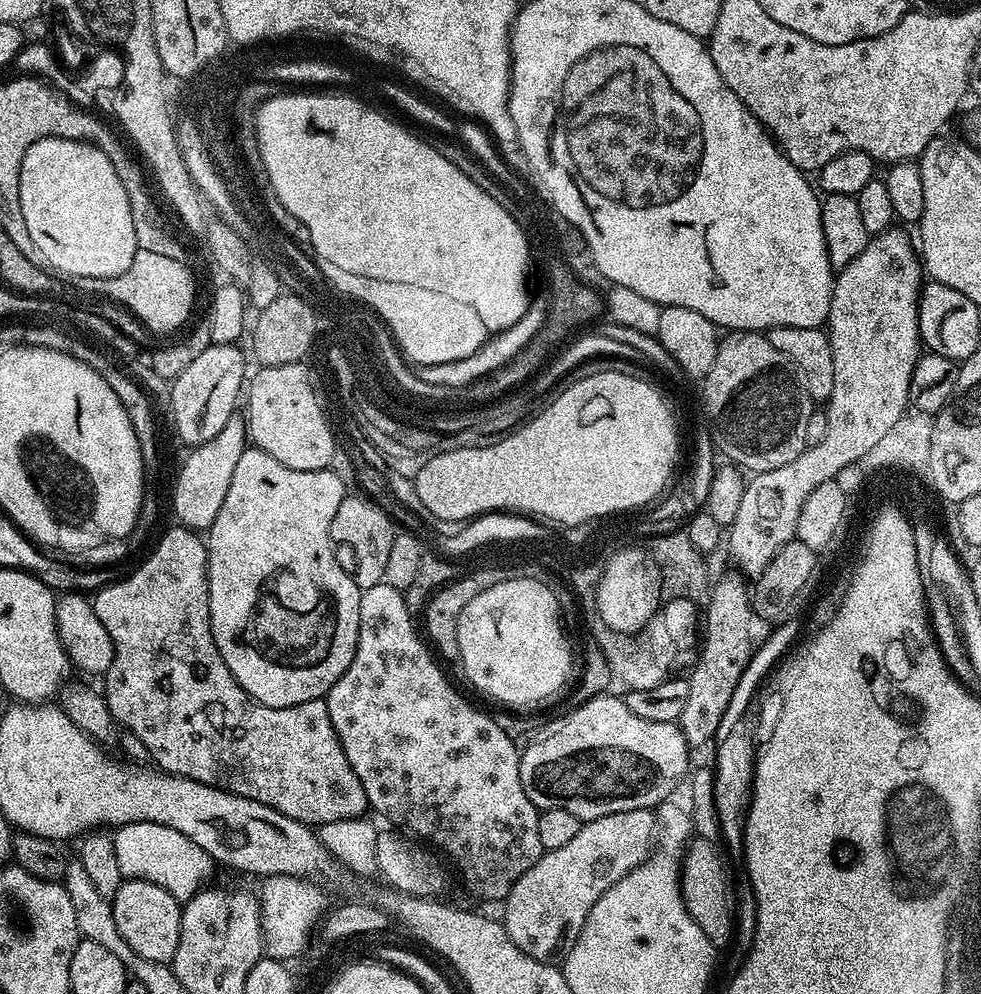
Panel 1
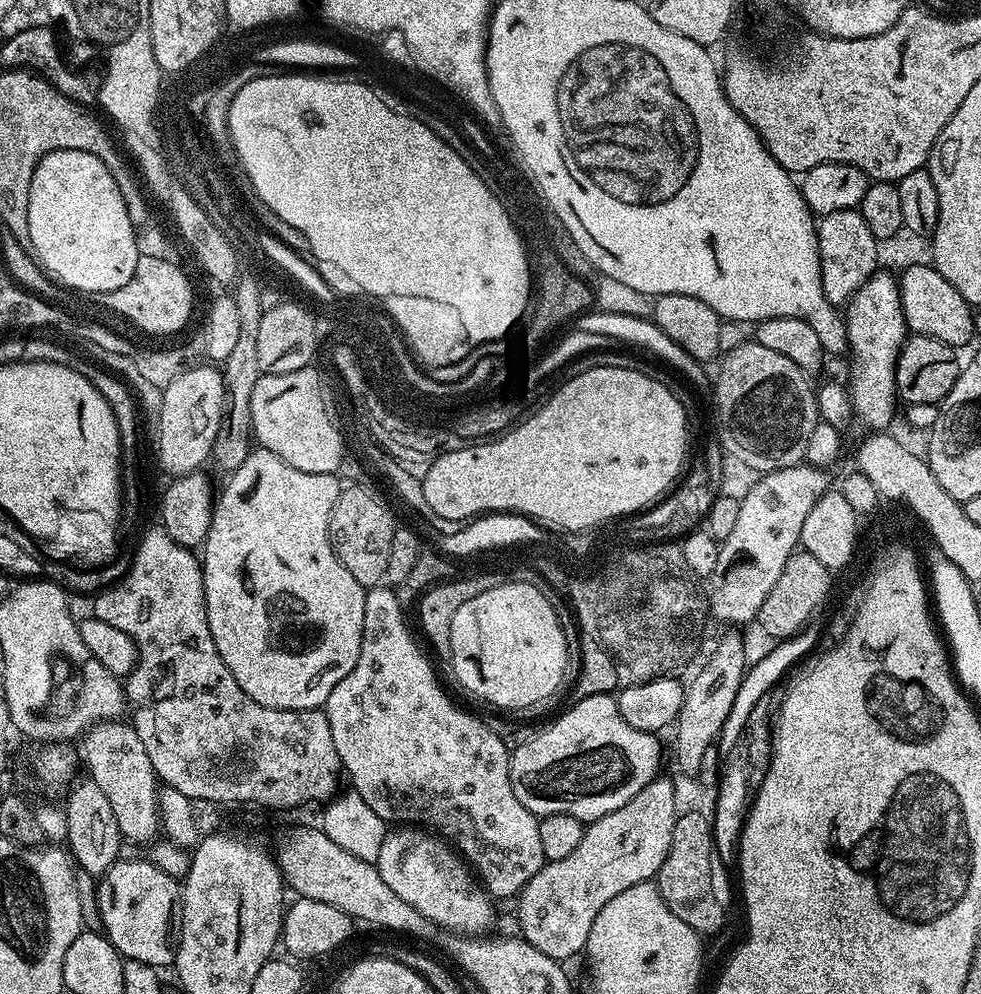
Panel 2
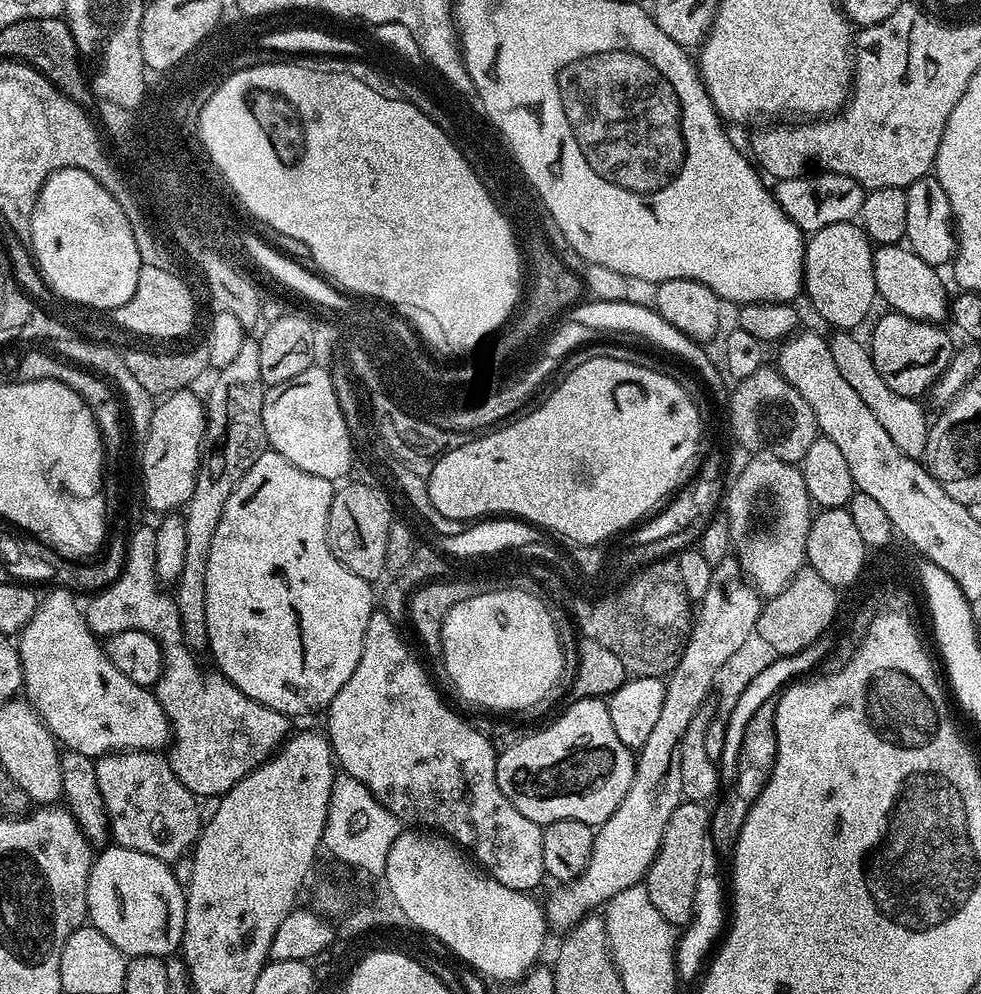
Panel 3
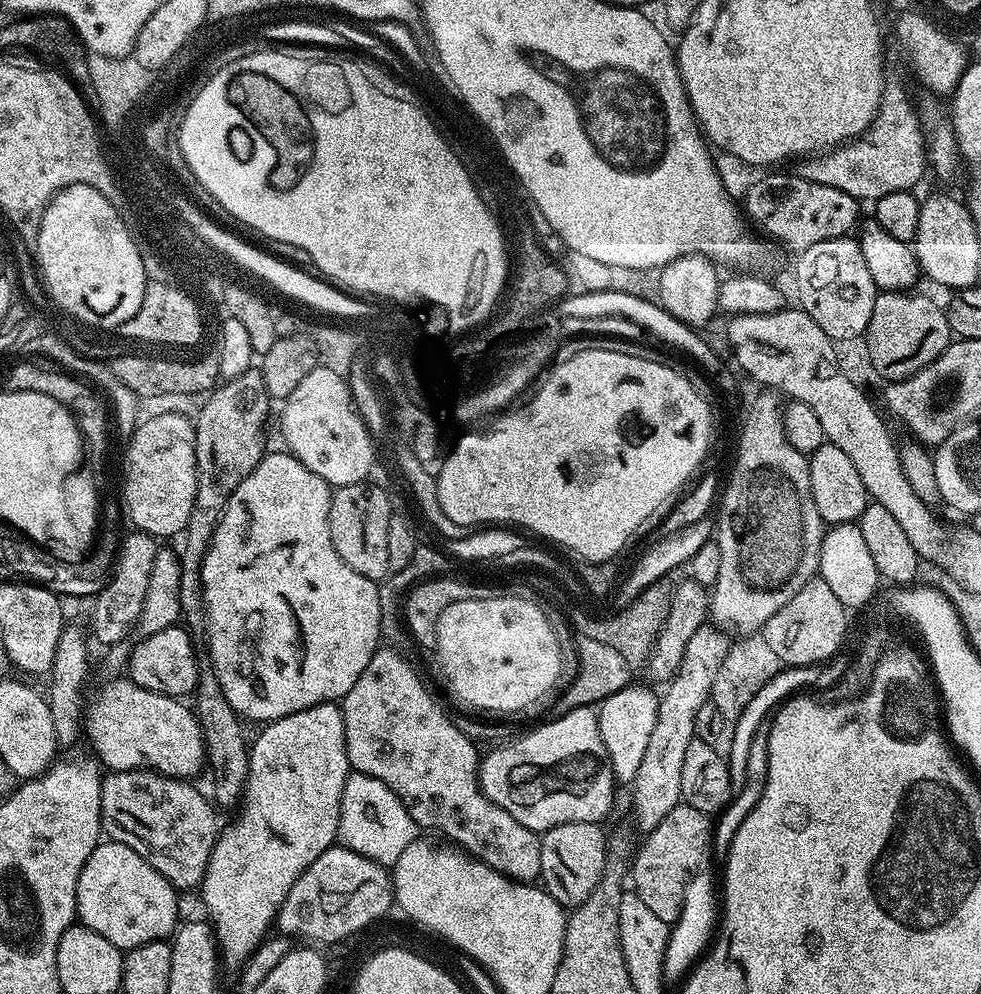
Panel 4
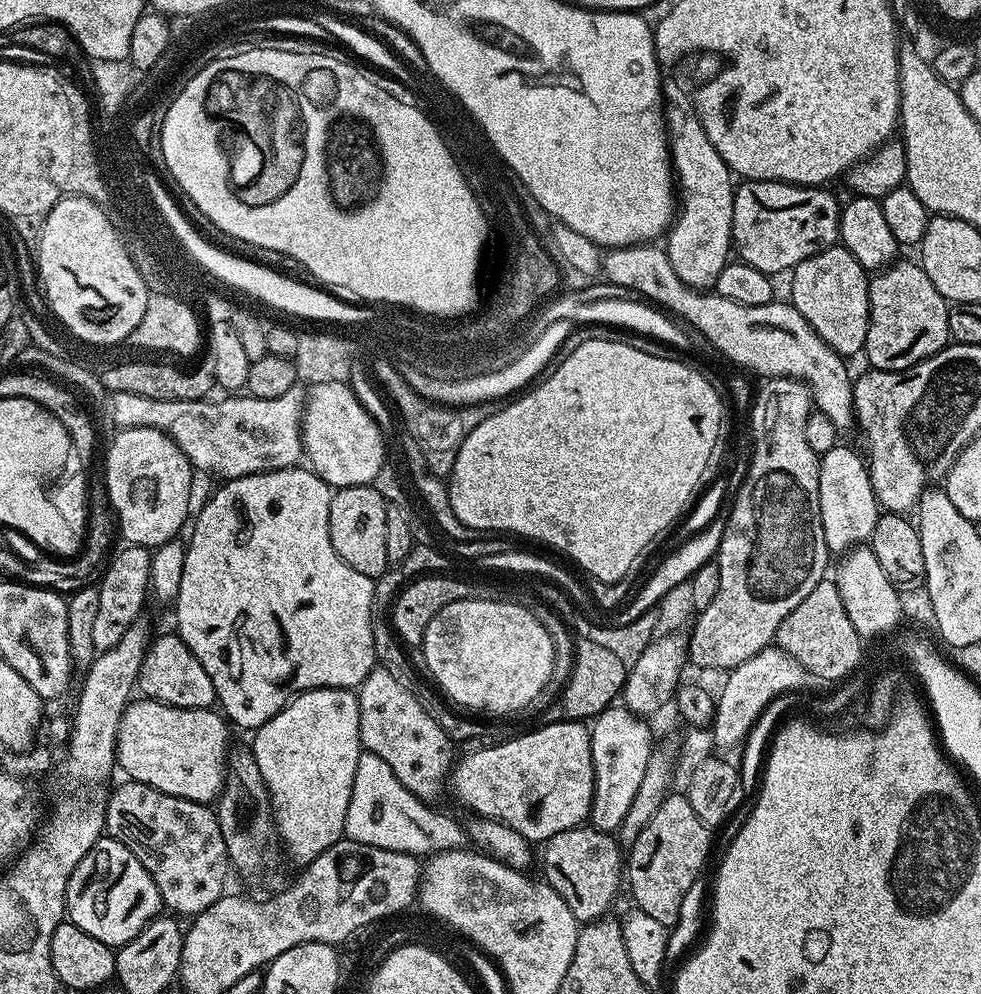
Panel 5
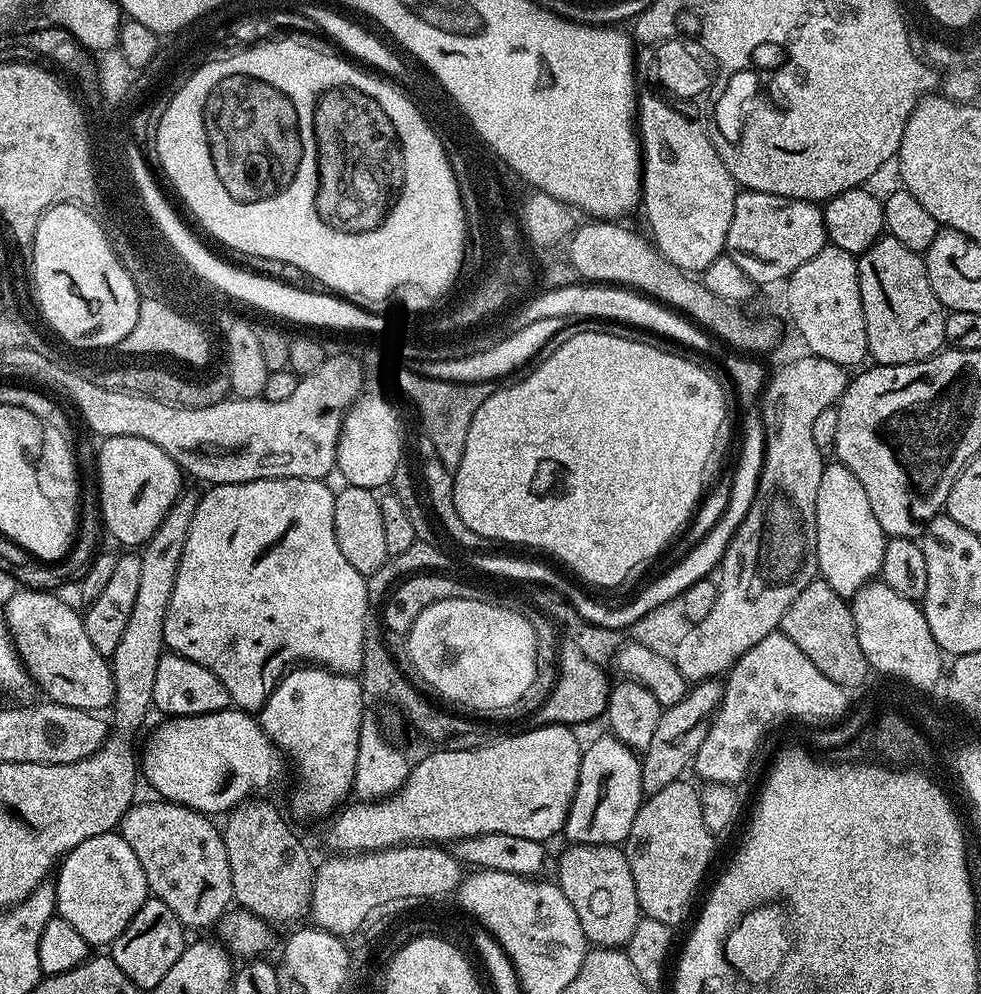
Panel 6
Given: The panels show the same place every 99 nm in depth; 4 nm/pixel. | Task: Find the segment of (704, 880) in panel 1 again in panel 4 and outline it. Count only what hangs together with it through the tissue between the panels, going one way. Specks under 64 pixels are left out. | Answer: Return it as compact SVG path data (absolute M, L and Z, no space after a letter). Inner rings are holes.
M679 803L654 826L654 830L643 837L644 841L639 841L632 858L632 870L630 873L630 884L634 889L636 896L642 898L642 903L651 910L662 922L673 926L678 922L679 914L682 912L683 894L686 886L697 871L709 863L708 855L713 855L712 837L714 835L714 824L710 819L709 813L702 810L694 810L694 806L686 803Z

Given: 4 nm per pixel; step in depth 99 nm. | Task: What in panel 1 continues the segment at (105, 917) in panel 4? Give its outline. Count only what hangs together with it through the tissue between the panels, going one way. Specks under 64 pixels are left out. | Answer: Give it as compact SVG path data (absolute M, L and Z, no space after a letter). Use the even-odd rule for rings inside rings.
M129 879L121 883L118 894L114 894L110 899L114 910L114 922L118 925L122 938L126 938L130 950L134 950L134 954L142 958L150 958L150 962L171 962L178 950L181 901L176 900L174 894L170 894L154 882Z

